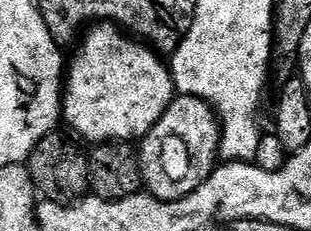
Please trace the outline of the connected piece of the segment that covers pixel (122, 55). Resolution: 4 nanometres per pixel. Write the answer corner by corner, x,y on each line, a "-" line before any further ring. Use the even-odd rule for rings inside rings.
110,21
96,22
82,36
78,47
79,55
72,59
70,56
65,71
65,90
61,96
65,123
67,119
76,136
95,139
96,144
135,141
146,135
176,98
170,66
164,60
162,63
159,60
162,58
146,42
136,41

